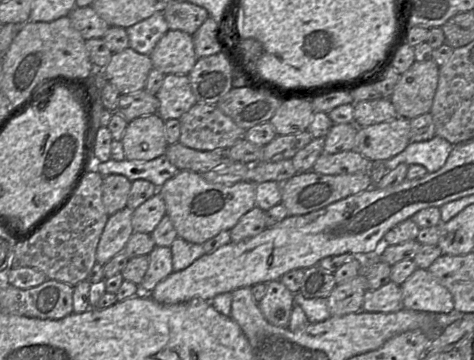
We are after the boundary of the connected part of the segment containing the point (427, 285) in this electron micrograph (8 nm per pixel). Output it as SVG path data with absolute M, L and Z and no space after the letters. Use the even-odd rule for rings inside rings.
M417 268L400 287L404 309L432 313L454 310L451 293L428 269Z

